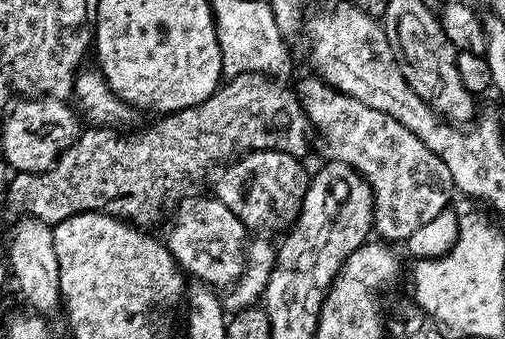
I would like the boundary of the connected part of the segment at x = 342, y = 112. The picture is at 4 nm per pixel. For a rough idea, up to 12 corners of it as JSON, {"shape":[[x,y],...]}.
{"shape":[[318,76],[296,93],[323,159],[374,197],[383,239],[451,205],[444,160]]}

